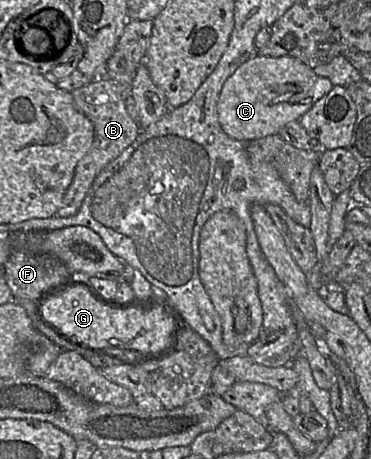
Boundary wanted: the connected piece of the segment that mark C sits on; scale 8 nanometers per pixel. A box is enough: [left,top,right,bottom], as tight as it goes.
[217,54,333,142]

